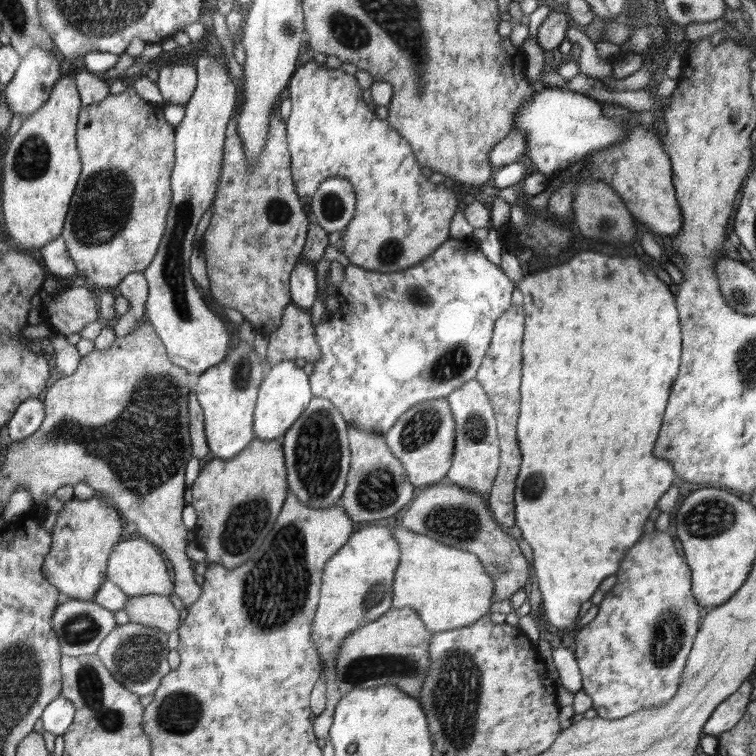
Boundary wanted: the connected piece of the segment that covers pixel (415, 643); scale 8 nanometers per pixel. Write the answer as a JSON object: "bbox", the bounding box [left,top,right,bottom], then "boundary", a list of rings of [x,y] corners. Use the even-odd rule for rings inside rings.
{"bbox":[336,607,434,696],"boundary":[[[410,607],[394,608],[380,618],[348,634],[340,645],[336,662],[336,689],[346,694],[353,689],[368,689],[378,686],[396,686],[416,696],[430,670],[430,638],[434,633],[424,627],[419,614]]]}

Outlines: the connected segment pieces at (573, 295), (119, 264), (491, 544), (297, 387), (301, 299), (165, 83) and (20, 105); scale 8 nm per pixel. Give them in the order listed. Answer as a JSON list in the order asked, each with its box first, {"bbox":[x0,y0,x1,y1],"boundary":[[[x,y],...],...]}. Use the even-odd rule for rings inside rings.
[{"bbox":[515,252,681,628],"boundary":[[[582,252],[560,266],[554,266],[546,272],[528,274],[518,282],[517,288],[523,294],[523,309],[525,312],[526,330],[523,332],[524,346],[522,346],[522,386],[520,386],[520,416],[517,422],[517,439],[519,449],[522,450],[522,466],[515,480],[515,525],[521,530],[521,536],[532,546],[534,550],[534,568],[538,586],[541,592],[541,600],[545,606],[546,618],[556,628],[568,628],[579,621],[578,612],[580,606],[586,600],[592,598],[592,594],[598,590],[600,582],[618,572],[620,560],[624,558],[626,550],[638,542],[638,538],[644,532],[644,524],[648,514],[656,508],[656,502],[662,498],[662,494],[672,486],[677,474],[673,466],[666,460],[656,460],[652,450],[654,442],[658,438],[664,408],[668,404],[670,386],[674,384],[674,378],[678,376],[681,363],[681,332],[678,310],[672,292],[668,286],[658,280],[652,266],[644,264],[638,258],[618,258],[618,256],[604,256],[598,252]],[[556,300],[564,300],[564,308],[554,306]]]},{"bbox":[61,87,175,291],"boundary":[[[128,87],[122,93],[116,95],[110,93],[104,100],[81,108],[77,120],[76,146],[80,154],[82,176],[79,177],[76,191],[74,191],[72,200],[69,202],[70,210],[66,214],[61,235],[65,240],[70,258],[77,266],[79,275],[83,278],[88,277],[88,284],[96,291],[110,290],[111,287],[119,287],[122,279],[131,272],[144,272],[153,261],[158,245],[164,236],[172,200],[171,176],[175,164],[175,128],[165,121],[162,105],[142,100],[135,88]]]},{"bbox":[399,481,529,602],"boundary":[[[443,481],[419,488],[406,509],[399,515],[402,527],[425,534],[446,546],[467,550],[475,554],[492,579],[494,594],[492,602],[508,600],[522,587],[529,584],[529,564],[522,555],[518,542],[492,517],[481,494],[472,493],[459,486]]]},{"bbox":[253,360,313,442],"boundary":[[[282,360],[278,364],[268,366],[265,378],[259,386],[253,414],[255,437],[264,442],[282,438],[300,418],[313,397],[309,376],[294,363],[294,360]]]},{"bbox":[290,257,318,310],"boundary":[[[299,257],[290,276],[291,302],[309,310],[318,292],[316,269],[309,260]]]},{"bbox":[155,65,197,105],"boundary":[[[168,65],[159,69],[155,83],[165,104],[185,105],[197,87],[197,69],[193,65]]]},{"bbox":[2,46,60,118],"boundary":[[[39,46],[31,48],[22,58],[12,80],[2,87],[6,102],[13,114],[21,114],[23,118],[34,114],[51,96],[52,87],[60,78],[60,61],[56,50],[44,50]]]}]

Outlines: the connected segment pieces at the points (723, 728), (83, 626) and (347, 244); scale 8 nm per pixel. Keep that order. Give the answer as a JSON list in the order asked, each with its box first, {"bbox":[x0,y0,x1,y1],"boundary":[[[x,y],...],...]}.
[{"bbox":[703,679,753,737],"boundary":[[[746,679],[735,694],[730,694],[729,698],[718,705],[711,714],[709,725],[703,727],[704,734],[718,737],[734,728],[750,703],[753,685],[750,679]]]},{"bbox":[52,598,118,657],"boundary":[[[65,598],[55,609],[52,615],[52,628],[59,643],[61,654],[78,657],[96,655],[102,640],[118,626],[114,612],[102,608],[93,600],[78,600]]]},{"bbox":[285,61,460,274],"boundary":[[[308,61],[308,63],[305,63],[294,71],[288,87],[290,89],[290,96],[288,98],[291,100],[292,110],[285,123],[287,124],[287,146],[291,155],[291,176],[297,195],[300,197],[302,203],[309,202],[310,204],[317,184],[322,183],[322,181],[331,177],[341,177],[350,182],[357,201],[354,217],[352,217],[352,221],[347,225],[345,230],[343,230],[344,238],[340,242],[340,250],[348,256],[348,260],[353,265],[360,266],[366,270],[380,271],[387,274],[402,271],[417,265],[420,261],[429,257],[443,242],[451,238],[449,235],[450,222],[455,214],[460,211],[456,193],[450,190],[450,188],[444,187],[443,184],[432,183],[426,176],[422,175],[422,166],[418,165],[416,157],[412,153],[410,143],[401,134],[398,134],[398,131],[386,119],[381,120],[378,114],[368,107],[368,102],[365,102],[364,98],[366,92],[360,87],[354,75],[342,71],[341,68],[332,69],[316,61]]]}]

